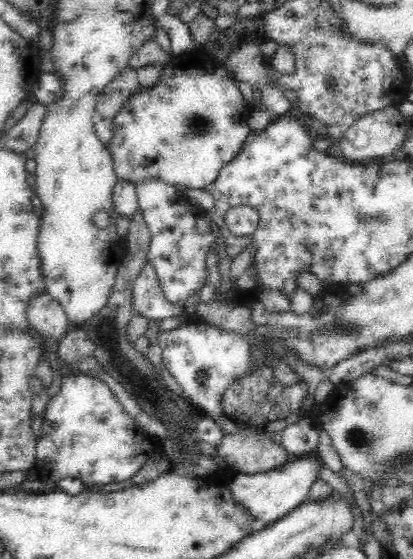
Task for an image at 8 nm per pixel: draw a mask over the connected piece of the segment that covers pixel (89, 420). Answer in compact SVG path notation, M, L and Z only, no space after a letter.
M69 373L61 382L60 392L48 401L44 412L44 426L35 446L36 462L33 475L42 480L59 481L62 478L80 478L83 484L110 484L132 478L146 459L162 451L163 441L149 435L116 399L102 379L84 374Z

